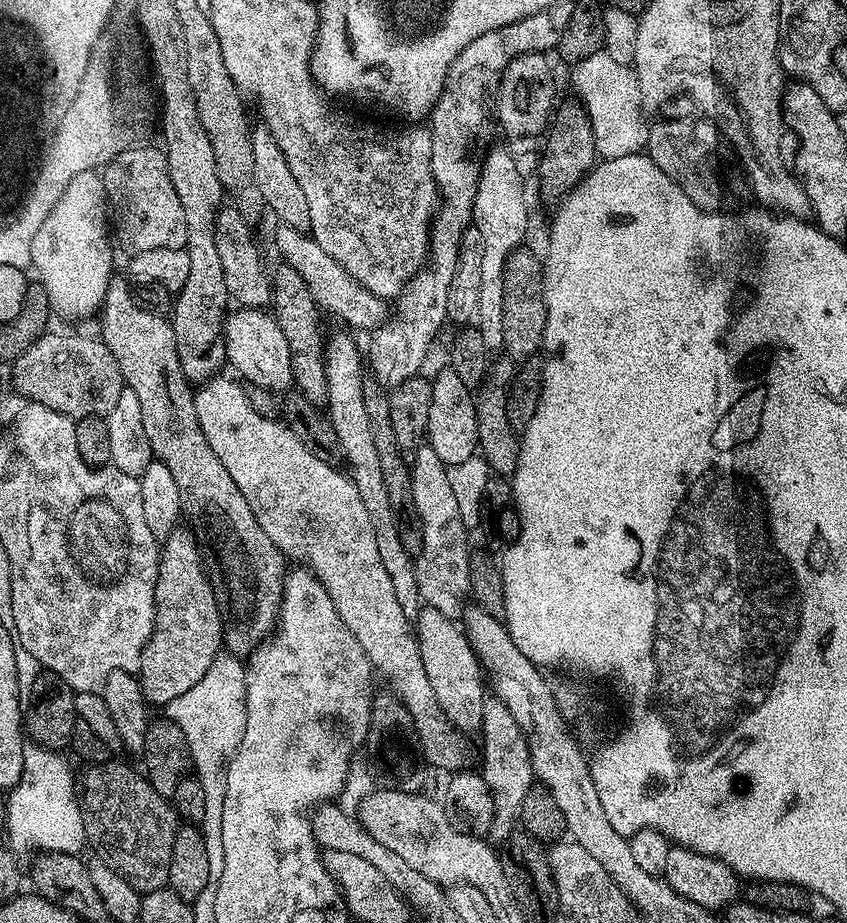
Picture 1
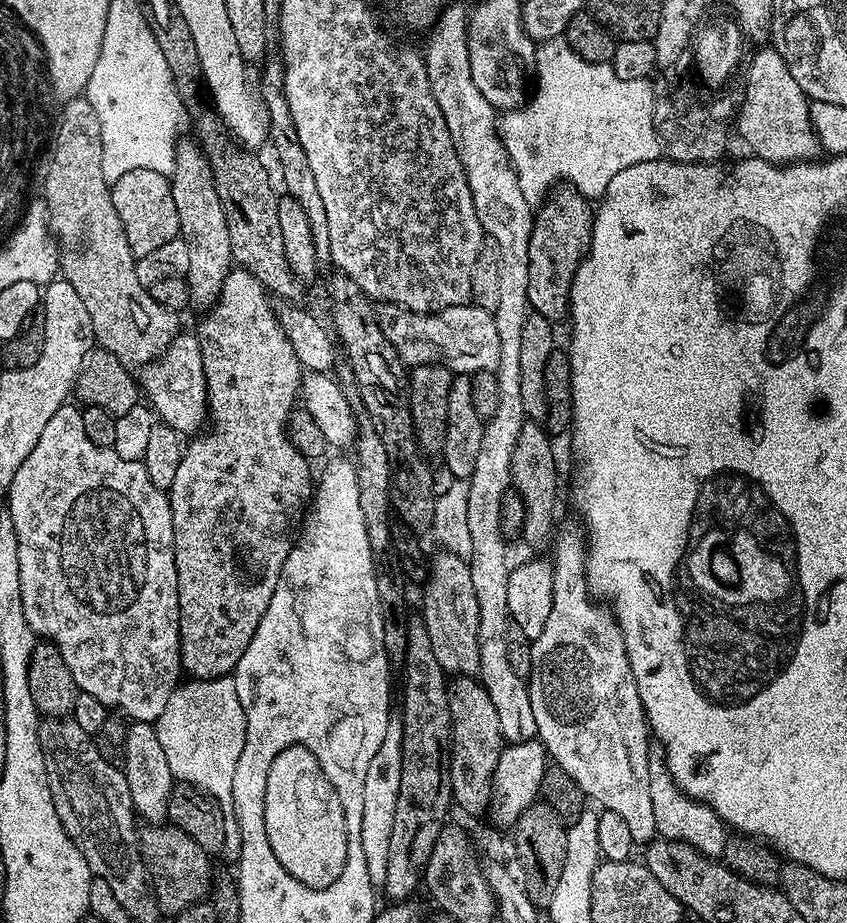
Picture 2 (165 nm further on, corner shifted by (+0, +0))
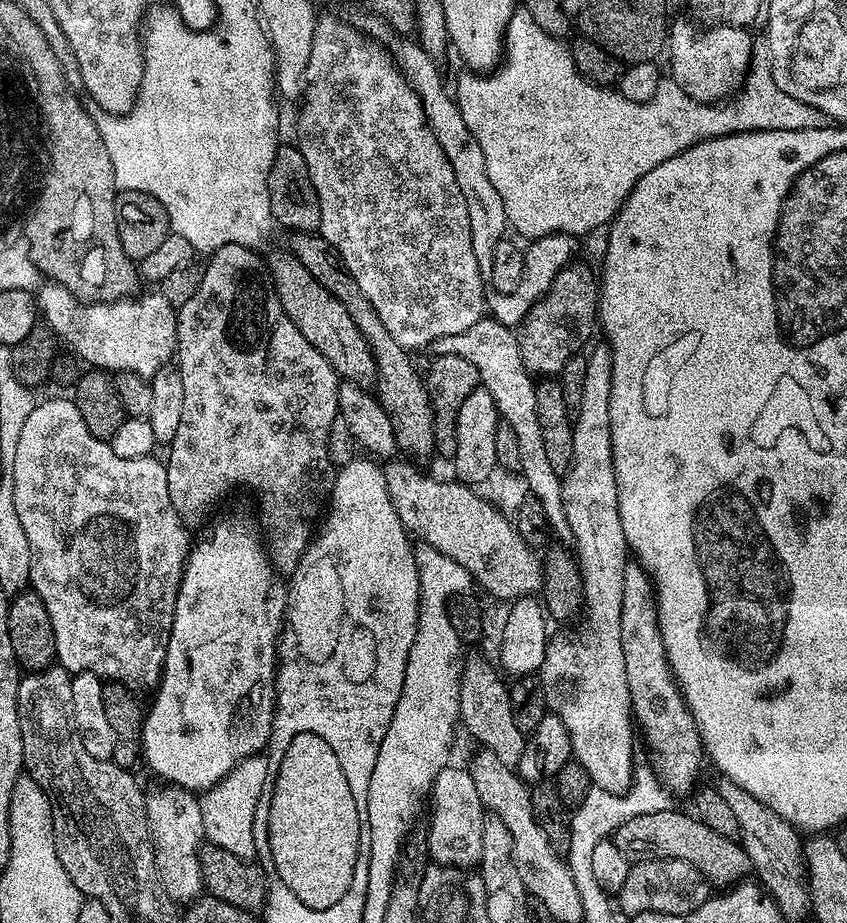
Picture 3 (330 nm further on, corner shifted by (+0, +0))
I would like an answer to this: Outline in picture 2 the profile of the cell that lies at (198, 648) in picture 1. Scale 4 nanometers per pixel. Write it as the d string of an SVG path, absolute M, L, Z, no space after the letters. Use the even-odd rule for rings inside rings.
M233 267L226 274L226 282L222 282L222 290L218 294L215 304L203 313L200 325L194 328L198 338L198 346L202 354L202 370L206 376L206 390L208 391L207 419L210 427L191 437L192 441L184 444L182 462L178 462L178 470L174 473L174 482L166 489L170 502L170 514L174 522L174 566L178 570L178 606L180 607L180 666L189 677L198 680L217 680L219 676L235 673L238 658L246 654L246 646L250 646L250 638L254 638L254 630L258 630L258 622L262 622L262 614L266 614L266 606L270 606L270 598L274 598L274 590L282 575L282 566L290 554L294 537L301 527L306 515L306 509L314 495L314 472L308 469L310 460L302 455L291 444L288 437L288 420L293 409L297 407L300 396L300 382L302 369L298 358L294 354L294 346L290 346L290 338L280 325L277 309L272 309L269 293L258 282L254 274L245 268ZM239 528L248 528L248 556L252 559L252 569L248 572L248 584L236 565L236 531Z

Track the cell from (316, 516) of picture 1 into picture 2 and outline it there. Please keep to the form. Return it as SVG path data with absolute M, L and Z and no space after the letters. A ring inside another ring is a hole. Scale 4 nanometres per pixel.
M195 331L177 332L168 349L157 360L143 365L138 376L138 383L143 395L145 397L148 395L146 400L152 412L163 423L169 424L174 431L181 434L196 434L205 427L208 391L206 376L202 370L202 354Z

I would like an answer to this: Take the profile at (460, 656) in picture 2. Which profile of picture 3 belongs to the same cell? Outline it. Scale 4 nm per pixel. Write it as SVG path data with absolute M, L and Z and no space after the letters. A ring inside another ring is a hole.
M472 660L468 665L466 663L463 665L460 674L460 720L463 727L464 724L468 727L469 734L480 743L480 746L492 752L504 764L516 766L522 758L526 736L515 725L511 713L511 702L508 700L509 687L500 681L501 673L495 667L493 668L484 660Z

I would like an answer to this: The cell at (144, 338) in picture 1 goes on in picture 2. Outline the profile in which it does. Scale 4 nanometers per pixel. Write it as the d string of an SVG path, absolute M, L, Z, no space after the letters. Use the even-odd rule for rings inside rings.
M87 99L76 101L65 112L59 151L56 152L52 176L48 180L48 202L51 204L52 225L55 225L53 237L59 243L61 240L64 244L72 244L65 252L59 253L59 271L63 279L78 290L78 295L90 314L90 322L93 323L95 343L114 354L114 358L118 358L122 366L132 370L157 360L168 349L176 333L181 331L180 316L156 302L146 285L138 282L138 258L130 250L130 242L126 242L122 218L118 218L118 210L114 210L112 189L106 178L102 178L102 126L98 126L98 114L94 114L94 106Z

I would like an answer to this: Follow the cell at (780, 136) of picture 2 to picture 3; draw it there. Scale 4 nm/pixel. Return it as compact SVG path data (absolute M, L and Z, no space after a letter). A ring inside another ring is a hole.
M678 18L673 19L666 37L666 56L672 59L670 78L678 82L678 86L682 86L690 98L703 104L729 99L740 91L740 85L751 69L753 38L751 31L743 33L732 29L694 32L688 25L681 24Z

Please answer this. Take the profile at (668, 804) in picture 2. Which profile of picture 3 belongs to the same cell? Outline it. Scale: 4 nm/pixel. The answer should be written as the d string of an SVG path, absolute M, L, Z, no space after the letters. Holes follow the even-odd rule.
M630 562L624 570L620 633L632 715L639 731L640 728L644 731L645 738L656 751L654 771L673 797L679 798L688 791L689 795L701 783L700 759L703 761L706 753L700 743L700 731L694 722L694 714L680 693L680 685L672 673L666 646L662 642L660 623L656 617L656 589L652 587L647 572L636 562Z

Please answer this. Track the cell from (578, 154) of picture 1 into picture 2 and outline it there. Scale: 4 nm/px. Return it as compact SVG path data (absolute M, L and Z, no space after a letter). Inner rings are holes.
M560 186L549 192L548 199L535 209L530 234L530 286L528 306L553 322L569 315L570 286L592 241L594 204L578 189Z

